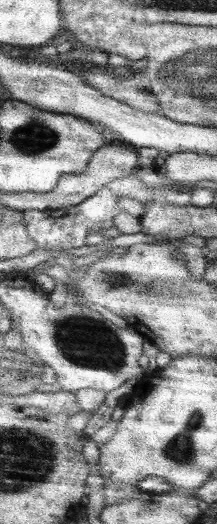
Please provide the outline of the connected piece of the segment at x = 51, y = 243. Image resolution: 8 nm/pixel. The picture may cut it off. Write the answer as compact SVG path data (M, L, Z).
M101 189L97 195L87 199L83 205L75 205L69 209L57 211L27 211L23 217L23 225L39 249L45 251L69 251L87 245L87 235L107 231L115 227L115 217L119 215L119 197L111 193L111 189Z

